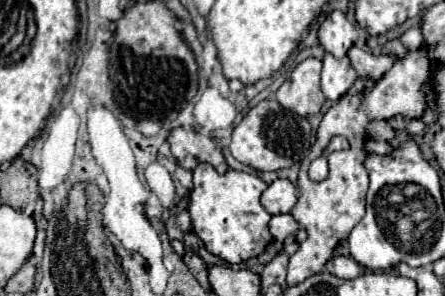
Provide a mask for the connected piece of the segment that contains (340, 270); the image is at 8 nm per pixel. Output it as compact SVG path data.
M343 255L331 257L329 263L325 265L325 269L327 269L329 273L337 275L339 279L355 279L355 277L359 277L361 271L363 271L361 265L359 265L353 257L343 257Z

